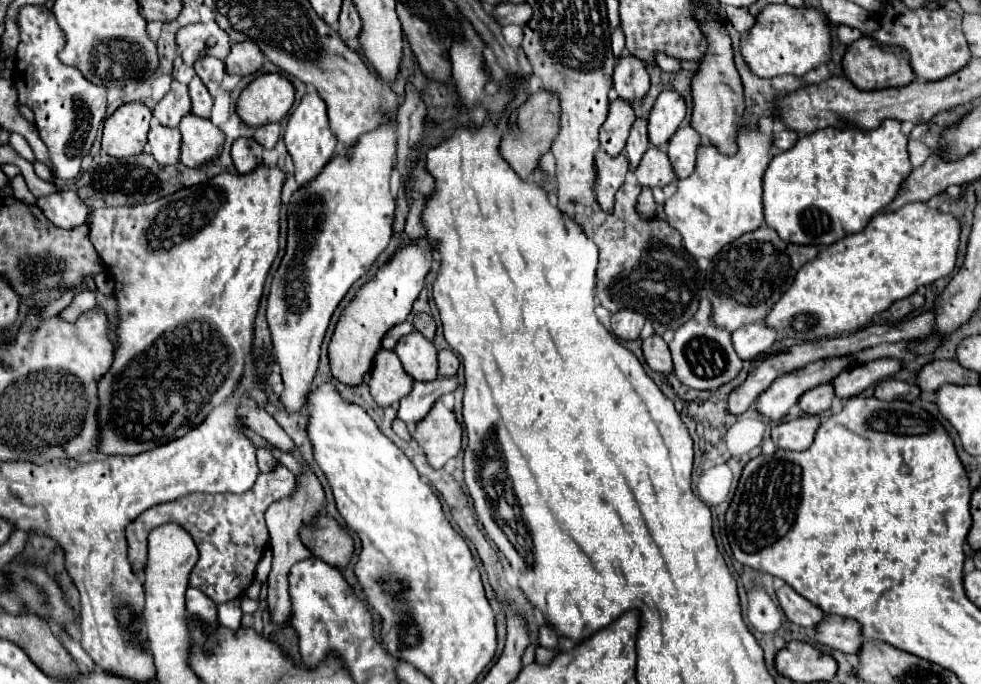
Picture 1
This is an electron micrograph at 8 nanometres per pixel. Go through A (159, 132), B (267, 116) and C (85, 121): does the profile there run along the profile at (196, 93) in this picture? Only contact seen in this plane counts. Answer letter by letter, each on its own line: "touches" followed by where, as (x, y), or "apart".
A: apart
B: apart
C: apart

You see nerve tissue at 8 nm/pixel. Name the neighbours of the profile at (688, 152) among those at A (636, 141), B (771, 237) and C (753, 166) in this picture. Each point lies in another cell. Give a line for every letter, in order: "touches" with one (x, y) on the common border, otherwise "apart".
A: apart
B: apart
C: touches (694, 164)

